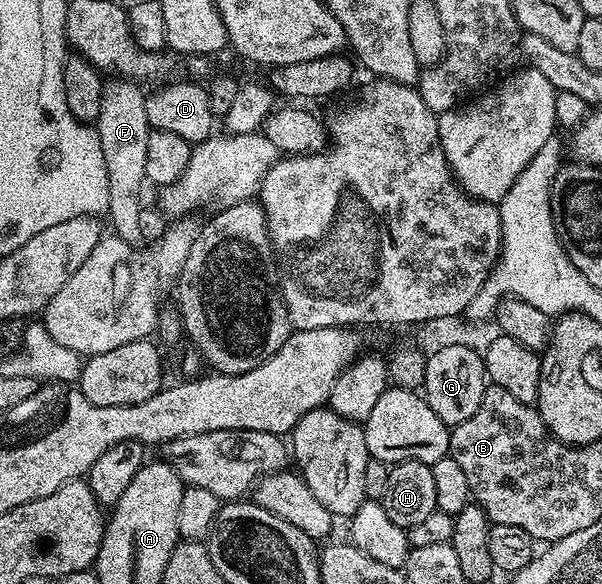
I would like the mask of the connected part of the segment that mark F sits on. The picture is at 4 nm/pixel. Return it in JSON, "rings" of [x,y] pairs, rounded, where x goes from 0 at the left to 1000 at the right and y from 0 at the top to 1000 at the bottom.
{"rings":[[[188,132],[183,134],[169,152],[168,188],[161,207],[158,209],[158,223],[168,238],[169,264],[174,269],[176,296],[181,307],[181,348],[179,373],[184,372],[184,382],[191,389],[188,392],[189,404],[198,406],[204,414],[214,416],[218,423],[236,428],[243,421],[243,413],[229,387],[229,370],[238,356],[234,346],[234,324],[241,318],[241,281],[243,281],[243,253],[248,245],[248,231],[252,217],[248,211],[248,200],[243,195],[244,175],[243,158],[233,154],[233,149],[223,137]]]}

